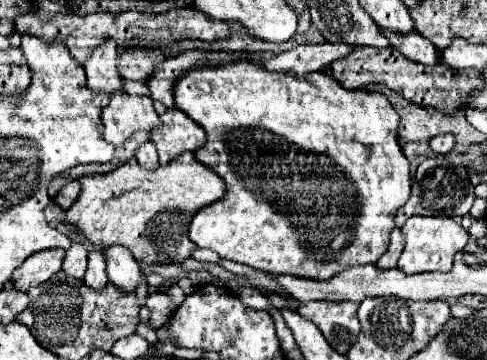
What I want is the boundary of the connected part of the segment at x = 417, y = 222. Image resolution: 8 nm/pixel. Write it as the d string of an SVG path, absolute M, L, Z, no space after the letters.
M411 216L403 228L405 236L405 248L399 258L399 270L405 274L419 274L419 272L449 272L453 266L453 256L469 242L467 230L457 224L453 218L441 218L441 216Z

